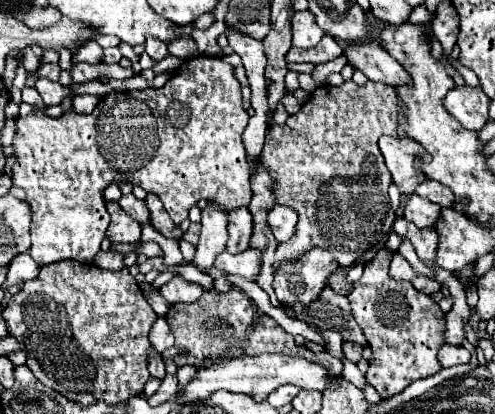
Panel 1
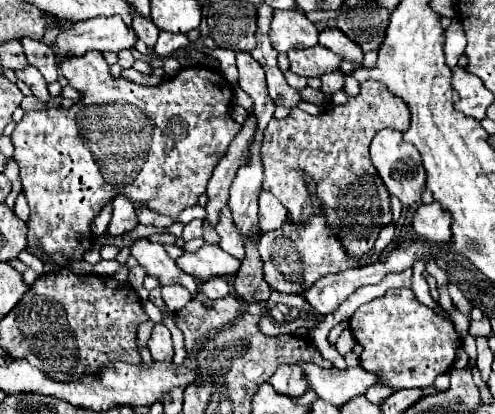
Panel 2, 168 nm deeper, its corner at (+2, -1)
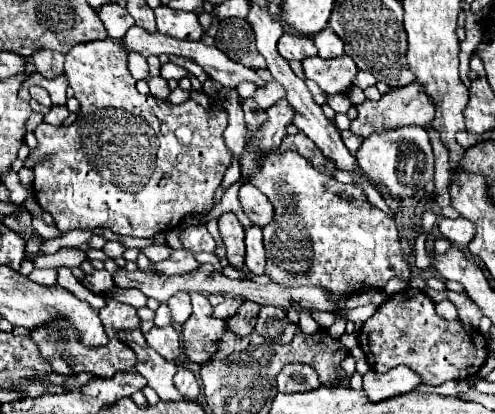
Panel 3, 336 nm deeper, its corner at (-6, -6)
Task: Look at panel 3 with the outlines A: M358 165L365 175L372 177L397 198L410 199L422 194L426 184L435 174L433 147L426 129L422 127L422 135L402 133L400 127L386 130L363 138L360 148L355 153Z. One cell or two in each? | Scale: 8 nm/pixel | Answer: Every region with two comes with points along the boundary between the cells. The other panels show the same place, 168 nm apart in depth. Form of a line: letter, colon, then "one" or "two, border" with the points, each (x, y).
A: one

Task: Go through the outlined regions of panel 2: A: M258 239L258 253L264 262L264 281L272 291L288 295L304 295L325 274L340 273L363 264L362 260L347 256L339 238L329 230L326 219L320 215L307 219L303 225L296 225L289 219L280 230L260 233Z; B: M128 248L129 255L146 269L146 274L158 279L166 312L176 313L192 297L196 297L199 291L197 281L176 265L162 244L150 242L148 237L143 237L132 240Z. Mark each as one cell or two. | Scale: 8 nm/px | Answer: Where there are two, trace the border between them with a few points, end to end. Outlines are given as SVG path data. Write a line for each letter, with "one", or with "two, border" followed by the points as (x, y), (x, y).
A: one
B: two, border (161, 285), (182, 285), (192, 296)

